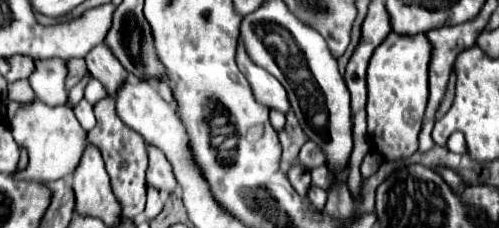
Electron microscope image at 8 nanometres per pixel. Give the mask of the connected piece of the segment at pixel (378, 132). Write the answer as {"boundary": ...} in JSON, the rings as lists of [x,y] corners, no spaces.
{"boundary":[[[390,32],[374,50],[368,66],[368,134],[372,146],[388,162],[410,158],[418,150],[418,134],[428,102],[430,42],[426,34],[400,36]]]}

